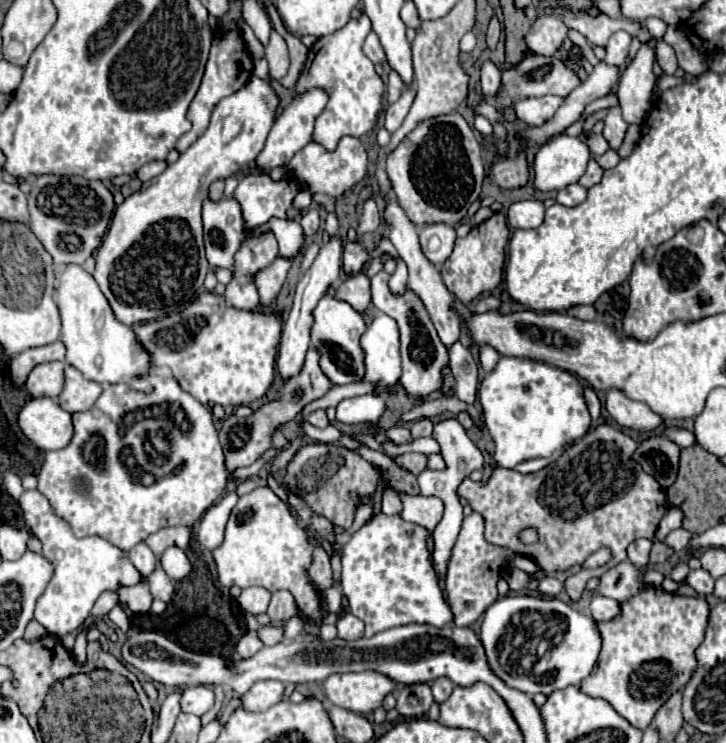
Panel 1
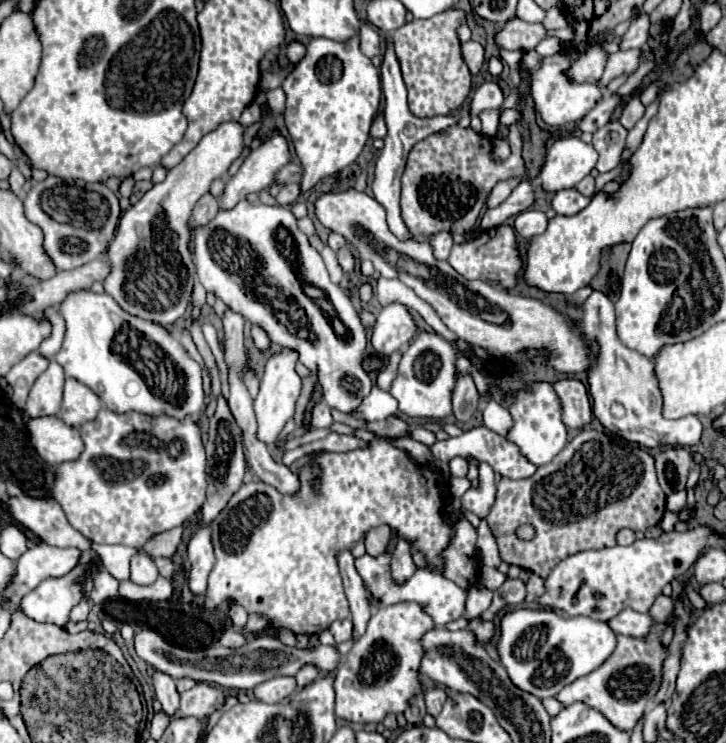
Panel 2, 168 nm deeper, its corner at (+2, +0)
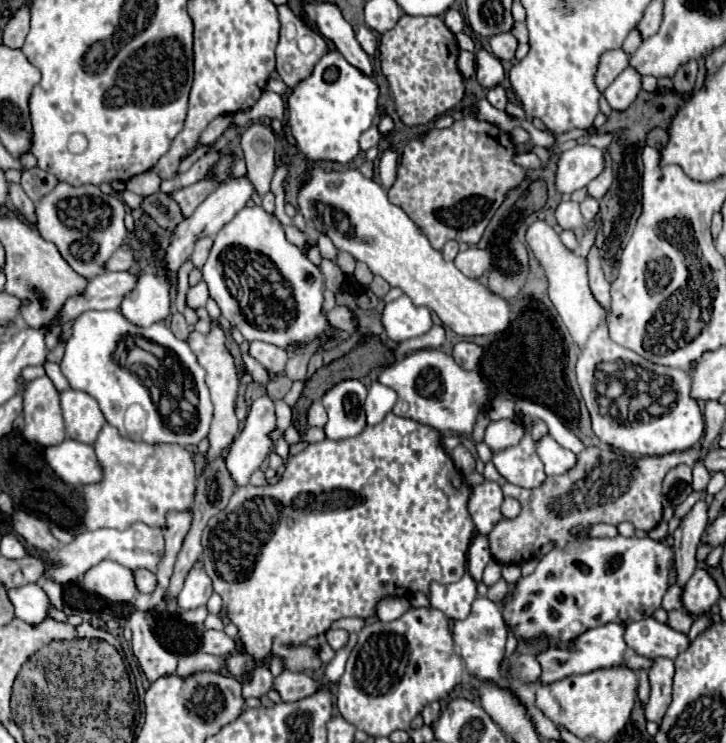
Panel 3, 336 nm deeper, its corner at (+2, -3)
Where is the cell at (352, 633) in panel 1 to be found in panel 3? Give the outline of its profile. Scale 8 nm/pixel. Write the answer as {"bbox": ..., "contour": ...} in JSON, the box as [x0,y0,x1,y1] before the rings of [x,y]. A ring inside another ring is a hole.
{"bbox":[326,629,348,651],"contour":[[[344,629],[328,631],[326,639],[328,639],[328,645],[330,645],[334,651],[338,651],[338,649],[342,649],[342,647],[348,643],[348,631],[344,631]]]}

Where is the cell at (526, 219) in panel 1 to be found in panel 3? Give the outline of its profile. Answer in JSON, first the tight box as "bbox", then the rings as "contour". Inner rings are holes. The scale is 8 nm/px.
{"bbox":[526,221,606,349],"contour":[[[536,221],[528,233],[526,233],[526,241],[530,245],[530,249],[534,251],[538,263],[542,265],[546,277],[548,277],[548,293],[550,299],[554,303],[555,309],[558,309],[560,321],[564,321],[564,335],[562,337],[574,337],[576,345],[580,349],[584,349],[588,335],[606,323],[606,309],[592,297],[590,285],[588,285],[588,269],[586,269],[586,261],[582,255],[578,255],[576,251],[570,251],[562,241],[560,235],[544,221]]]}

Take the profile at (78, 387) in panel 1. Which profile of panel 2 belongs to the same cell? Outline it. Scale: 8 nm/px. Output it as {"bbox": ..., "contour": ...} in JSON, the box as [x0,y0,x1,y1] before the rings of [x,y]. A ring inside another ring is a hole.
{"bbox":[60,378,102,426],"contour":[[[68,378],[64,384],[64,400],[60,408],[60,418],[70,426],[82,426],[88,420],[94,420],[102,408],[100,396],[94,394],[82,382]]]}

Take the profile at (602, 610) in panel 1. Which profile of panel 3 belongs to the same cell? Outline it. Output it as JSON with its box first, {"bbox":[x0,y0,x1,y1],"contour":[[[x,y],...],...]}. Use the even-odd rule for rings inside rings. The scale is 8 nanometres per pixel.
{"bbox":[626,617,690,659],"contour":[[[646,617],[626,625],[626,643],[638,655],[648,659],[676,659],[684,649],[688,649],[690,639],[684,633],[672,631],[666,623],[658,623],[656,619]]]}

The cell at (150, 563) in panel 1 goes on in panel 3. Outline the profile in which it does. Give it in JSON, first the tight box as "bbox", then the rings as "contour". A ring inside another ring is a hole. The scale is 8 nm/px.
{"bbox":[134,569,158,593],"contour":[[[138,569],[138,571],[134,571],[134,575],[136,575],[136,587],[140,593],[152,593],[156,589],[158,581],[156,581],[156,575],[152,571]]]}

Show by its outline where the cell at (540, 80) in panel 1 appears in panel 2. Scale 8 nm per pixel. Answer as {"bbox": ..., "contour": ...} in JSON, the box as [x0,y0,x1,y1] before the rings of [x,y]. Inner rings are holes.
{"bbox":[566,44,606,84],"contour":[[[594,44],[566,70],[566,78],[570,82],[596,84],[604,72],[604,66],[606,66],[606,54],[598,44]]]}

